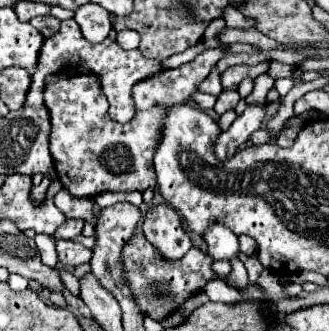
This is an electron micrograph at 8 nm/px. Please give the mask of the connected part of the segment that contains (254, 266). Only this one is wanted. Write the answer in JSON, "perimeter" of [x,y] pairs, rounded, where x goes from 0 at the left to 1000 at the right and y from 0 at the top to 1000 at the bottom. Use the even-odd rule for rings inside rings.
{"perimeter":[[[726,758],[726,782],[739,789],[739,801],[745,801],[751,825],[757,825],[757,831],[751,831],[751,837],[757,837],[757,855],[769,861],[769,855],[781,849],[781,837],[793,831],[793,819],[799,819],[799,801],[787,795],[787,782],[781,782],[775,770],[763,770],[763,776],[757,776],[757,770],[745,770],[739,758]]]}

